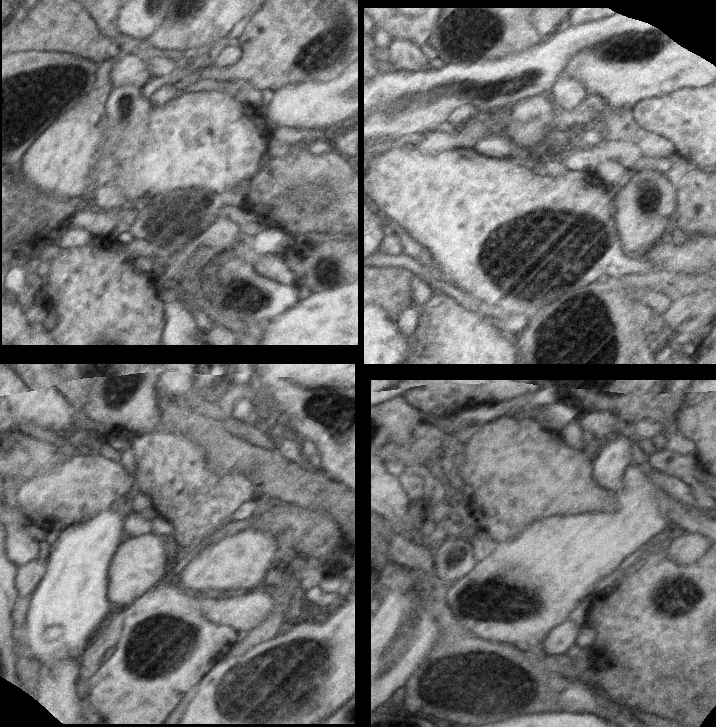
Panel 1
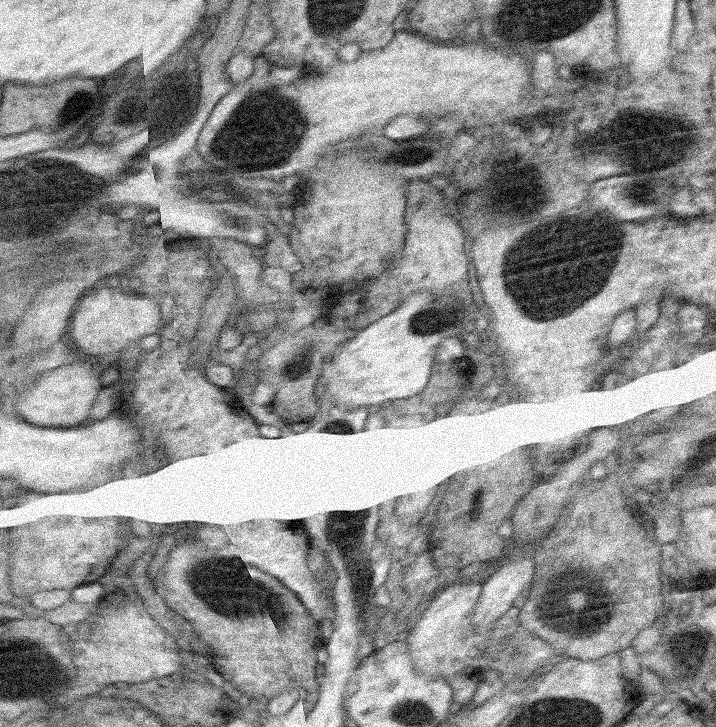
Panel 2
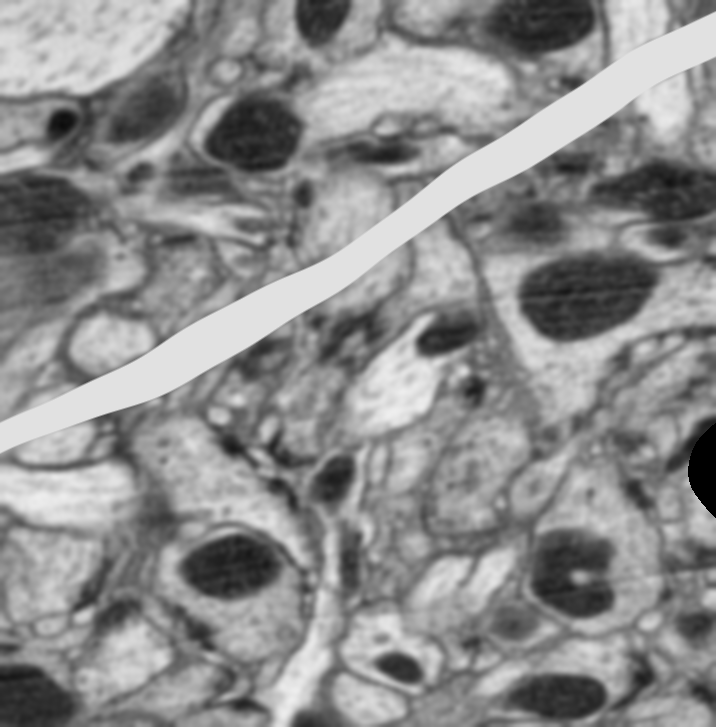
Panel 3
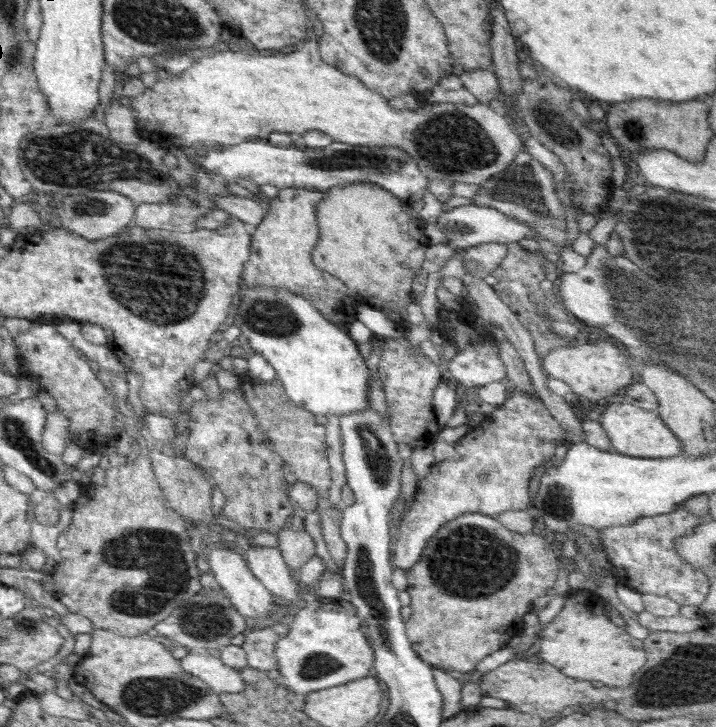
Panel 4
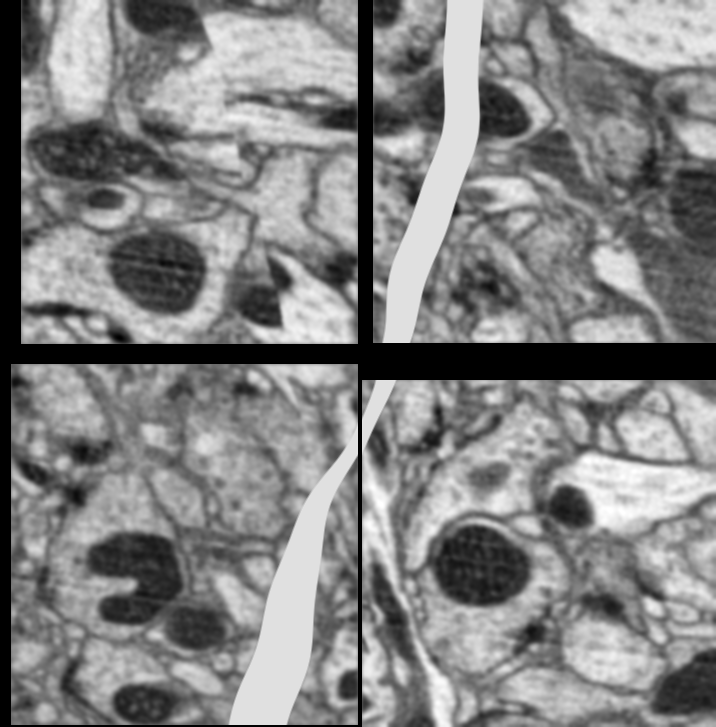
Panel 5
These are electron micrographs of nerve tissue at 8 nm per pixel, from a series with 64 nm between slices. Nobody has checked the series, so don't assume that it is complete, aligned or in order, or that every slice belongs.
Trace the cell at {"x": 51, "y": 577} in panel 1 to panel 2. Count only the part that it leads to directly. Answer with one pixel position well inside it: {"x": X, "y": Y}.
{"x": 75, "y": 458}

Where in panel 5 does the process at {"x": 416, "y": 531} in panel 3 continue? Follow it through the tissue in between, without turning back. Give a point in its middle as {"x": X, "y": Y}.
{"x": 328, "y": 571}

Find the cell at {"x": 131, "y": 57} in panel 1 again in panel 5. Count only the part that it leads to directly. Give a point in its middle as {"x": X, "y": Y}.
{"x": 201, "y": 678}

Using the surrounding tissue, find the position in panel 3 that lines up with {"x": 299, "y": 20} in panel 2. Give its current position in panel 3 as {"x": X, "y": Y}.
{"x": 289, "y": 21}

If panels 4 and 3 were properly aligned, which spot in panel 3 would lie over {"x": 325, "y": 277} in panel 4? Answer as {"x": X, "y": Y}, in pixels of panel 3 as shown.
{"x": 398, "y": 296}

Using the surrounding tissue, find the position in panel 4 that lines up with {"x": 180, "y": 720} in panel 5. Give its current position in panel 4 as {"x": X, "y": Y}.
{"x": 190, "y": 713}

